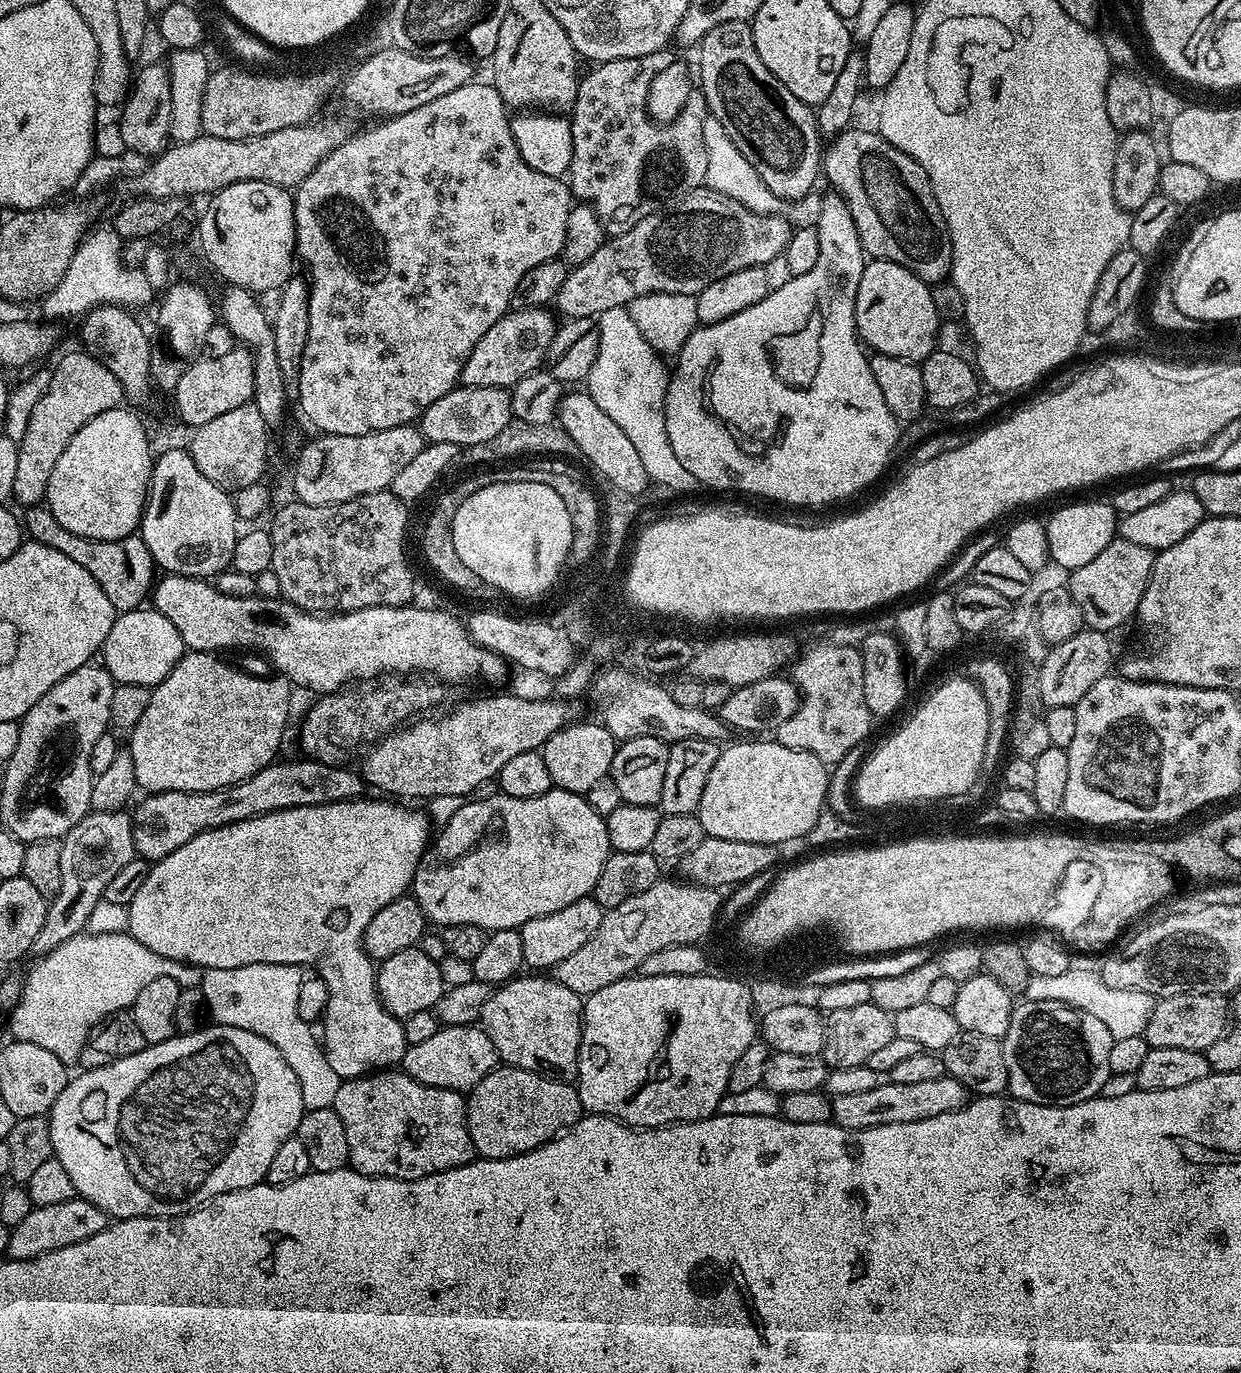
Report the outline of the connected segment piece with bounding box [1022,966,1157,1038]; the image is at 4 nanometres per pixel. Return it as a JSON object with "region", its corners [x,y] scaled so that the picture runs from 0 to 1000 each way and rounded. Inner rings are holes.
{"region":[[[862,704],[859,709],[853,709],[847,712],[832,710],[824,725],[825,728],[856,730],[875,736],[875,739],[882,739],[882,741],[886,741],[891,747],[891,750],[894,750],[897,756],[921,755],[923,744],[927,744],[927,739],[932,730],[932,726],[920,721],[894,721],[894,718],[888,715],[886,707],[880,706],[879,708],[877,705],[867,704]]]}

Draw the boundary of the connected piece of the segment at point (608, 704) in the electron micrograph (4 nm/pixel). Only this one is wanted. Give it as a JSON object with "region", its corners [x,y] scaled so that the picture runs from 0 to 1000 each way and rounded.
{"region":[[[490,485],[481,489],[475,498],[475,504],[484,510],[483,524],[497,540],[518,536],[530,538],[537,543],[546,542],[553,538],[580,540],[583,540],[583,535],[587,535],[587,528],[582,527],[579,521],[575,520],[571,516],[561,516],[557,511],[553,514],[546,514],[546,511],[543,511],[543,508],[540,507],[534,497],[526,497],[502,486],[501,487],[493,486]]]}

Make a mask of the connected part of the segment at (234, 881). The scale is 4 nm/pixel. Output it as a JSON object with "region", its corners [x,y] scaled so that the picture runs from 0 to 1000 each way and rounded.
{"region":[[[288,581],[256,587],[240,587],[234,590],[224,590],[160,607],[153,610],[150,616],[140,619],[140,622],[125,627],[119,633],[118,642],[114,642],[111,651],[108,651],[108,654],[103,658],[105,666],[103,679],[109,685],[114,686],[114,689],[124,692],[124,695],[131,695],[131,698],[156,702],[162,706],[191,705],[202,702],[238,702],[239,704],[252,702],[255,704],[252,705],[254,710],[261,714],[263,721],[266,721],[266,730],[263,730],[263,736],[259,741],[259,747],[261,746],[259,763],[269,782],[272,782],[278,787],[284,787],[287,784],[296,784],[297,781],[304,779],[315,779],[325,773],[326,766],[329,764],[330,759],[326,752],[325,745],[313,739],[306,731],[306,725],[303,723],[304,703],[293,694],[292,688],[295,674],[298,674],[298,669],[301,669],[301,666],[305,666],[305,663],[308,663],[308,660],[312,656],[319,655],[331,647],[335,633],[338,631],[338,626],[342,624],[346,614],[345,597],[340,592],[334,591],[332,588],[325,588],[322,586],[325,585],[317,584],[313,581],[297,582]]]}

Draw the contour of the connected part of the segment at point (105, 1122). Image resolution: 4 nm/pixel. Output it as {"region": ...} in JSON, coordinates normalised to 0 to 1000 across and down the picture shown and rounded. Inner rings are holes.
{"region":[[[162,747],[157,752],[143,753],[134,759],[120,760],[111,765],[111,768],[105,768],[105,771],[95,771],[85,776],[69,778],[64,782],[65,784],[59,783],[56,786],[50,797],[47,797],[41,810],[38,811],[42,841],[50,846],[53,855],[56,855],[62,872],[76,875],[76,878],[93,889],[104,889],[109,886],[147,886],[167,877],[173,871],[214,862],[213,856],[214,852],[218,852],[222,839],[227,835],[227,832],[230,832],[230,829],[239,826],[239,821],[243,817],[247,809],[240,782],[237,782],[230,771],[227,771],[227,765],[214,759],[214,756],[208,756],[208,753],[201,753],[201,750],[192,750],[189,747]]]}

